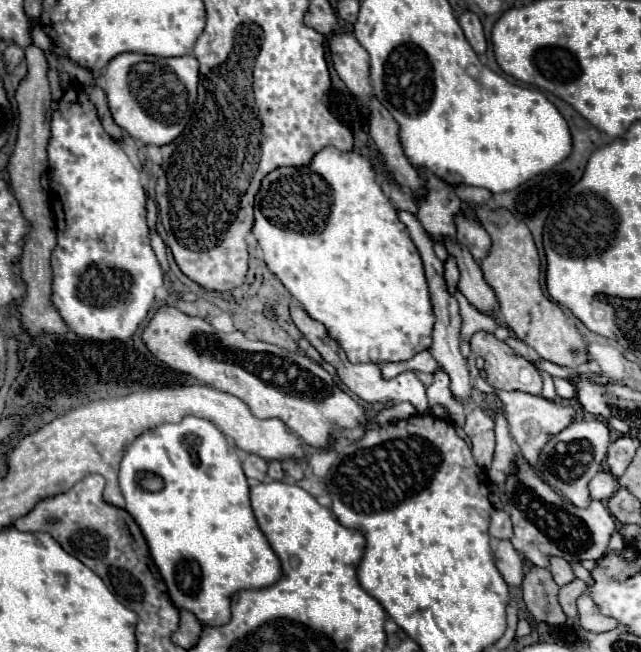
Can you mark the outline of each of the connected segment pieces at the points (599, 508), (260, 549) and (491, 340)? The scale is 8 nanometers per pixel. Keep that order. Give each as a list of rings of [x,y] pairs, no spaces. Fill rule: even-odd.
[[[517,457],[515,475],[507,477],[503,485],[507,495],[507,511],[513,519],[513,545],[533,565],[549,567],[549,557],[563,557],[569,563],[581,563],[585,559],[601,559],[607,551],[609,539],[615,531],[615,517],[605,503],[591,501],[587,509],[565,503],[533,469]]]
[[[187,417],[183,419],[181,423],[163,423],[151,431],[145,431],[143,435],[139,435],[139,439],[135,439],[135,443],[131,443],[131,447],[127,447],[125,451],[125,457],[121,461],[121,469],[119,469],[119,485],[121,485],[121,493],[125,497],[125,509],[133,515],[133,519],[137,521],[137,525],[141,527],[145,539],[147,539],[147,545],[149,545],[149,551],[151,551],[151,557],[169,589],[169,595],[173,599],[173,603],[189,613],[193,613],[199,623],[203,625],[213,625],[213,627],[221,627],[225,625],[229,619],[231,619],[231,595],[241,591],[241,589],[263,589],[263,587],[271,587],[279,577],[281,577],[281,563],[279,563],[279,557],[275,555],[275,551],[271,549],[267,537],[263,535],[263,531],[259,529],[257,525],[257,519],[253,515],[253,509],[251,509],[251,503],[249,503],[249,485],[247,485],[247,477],[241,469],[241,461],[235,453],[229,451],[229,443],[225,439],[225,435],[211,423],[211,421],[205,421],[205,419],[199,419],[199,417]],[[149,477],[157,477],[161,479],[161,489],[157,491],[149,491],[143,487],[143,481],[147,481]]]
[[[477,331],[471,337],[471,355],[485,359],[485,381],[503,391],[525,391],[541,395],[541,377],[537,369],[521,355],[517,355],[507,343],[495,339],[495,335]]]

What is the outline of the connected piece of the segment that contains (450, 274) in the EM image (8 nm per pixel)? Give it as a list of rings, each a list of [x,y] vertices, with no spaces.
[[[451,257],[445,263],[445,279],[447,279],[449,291],[453,291],[457,287],[457,281],[459,281],[459,269],[455,267],[455,259],[451,259]]]

